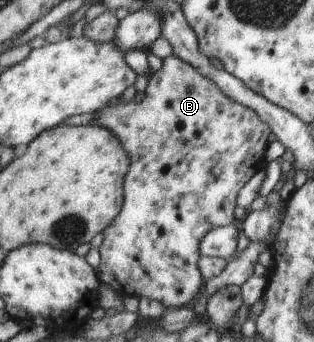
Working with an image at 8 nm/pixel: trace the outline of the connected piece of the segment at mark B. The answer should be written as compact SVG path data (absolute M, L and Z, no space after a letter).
M176 56L167 57L164 60L163 67L153 75L152 84L145 89L144 93L145 97L139 103L133 99L125 103L121 101L121 97L110 103L105 103L105 107L95 111L96 116L91 122L91 125L101 125L103 129L109 129L113 133L113 137L121 141L123 149L129 155L129 171L127 171L127 175L123 179L123 206L119 215L103 231L103 241L101 247L99 247L101 263L99 263L96 273L100 283L109 285L119 295L157 300L168 309L181 308L192 305L193 301L202 292L203 277L198 267L198 260L200 259L199 243L201 243L201 239L215 227L234 223L234 210L239 192L256 173L265 169L265 151L269 145L267 138L272 132L269 125L261 121L255 111L245 107L245 105L241 105L241 103L237 103L237 101L233 101L233 99L229 99L229 95L225 95L212 80L207 79L195 67L191 67L189 63L185 63L183 59L179 59Z

